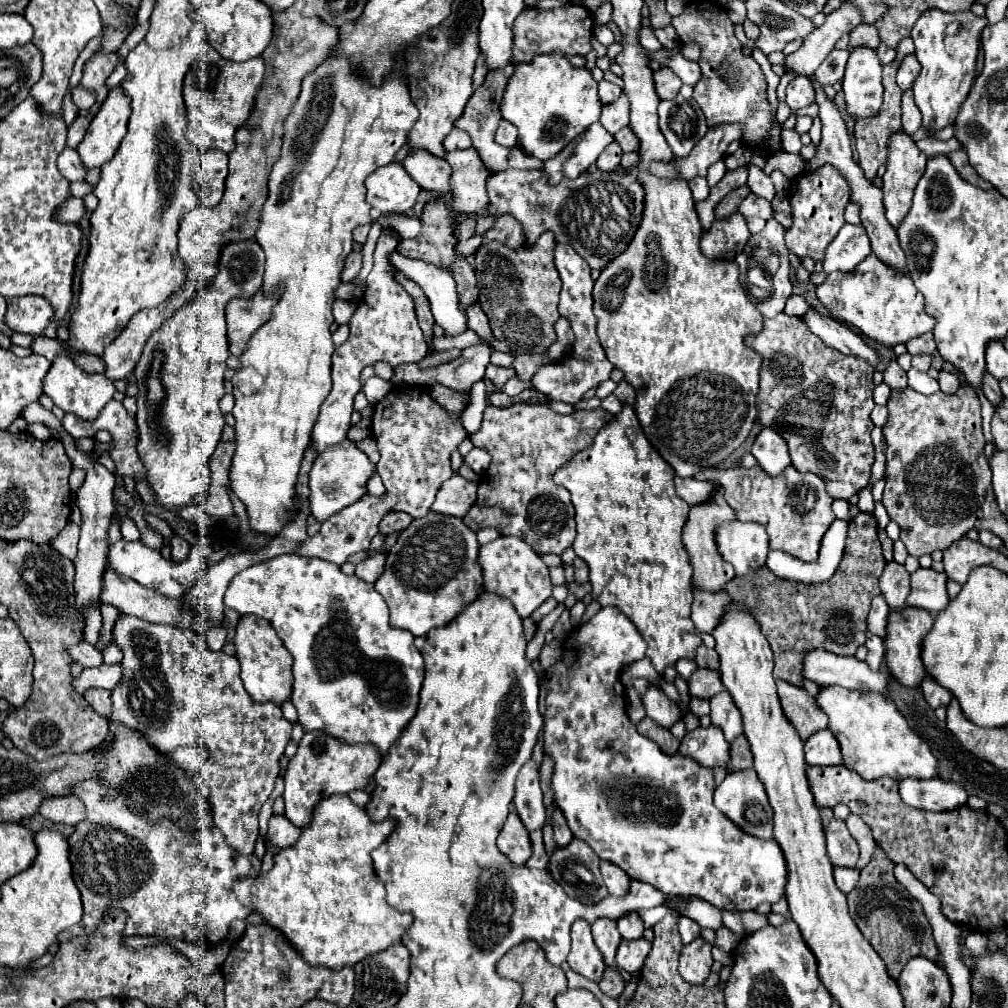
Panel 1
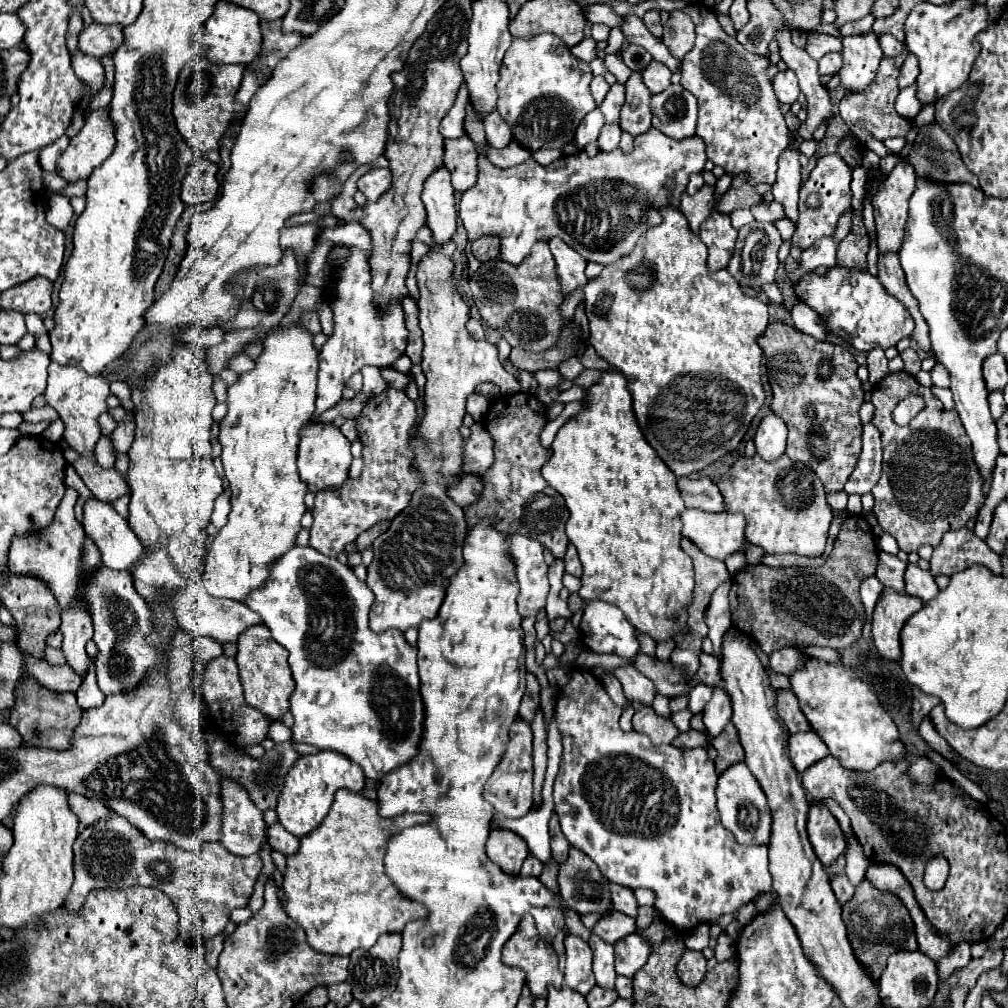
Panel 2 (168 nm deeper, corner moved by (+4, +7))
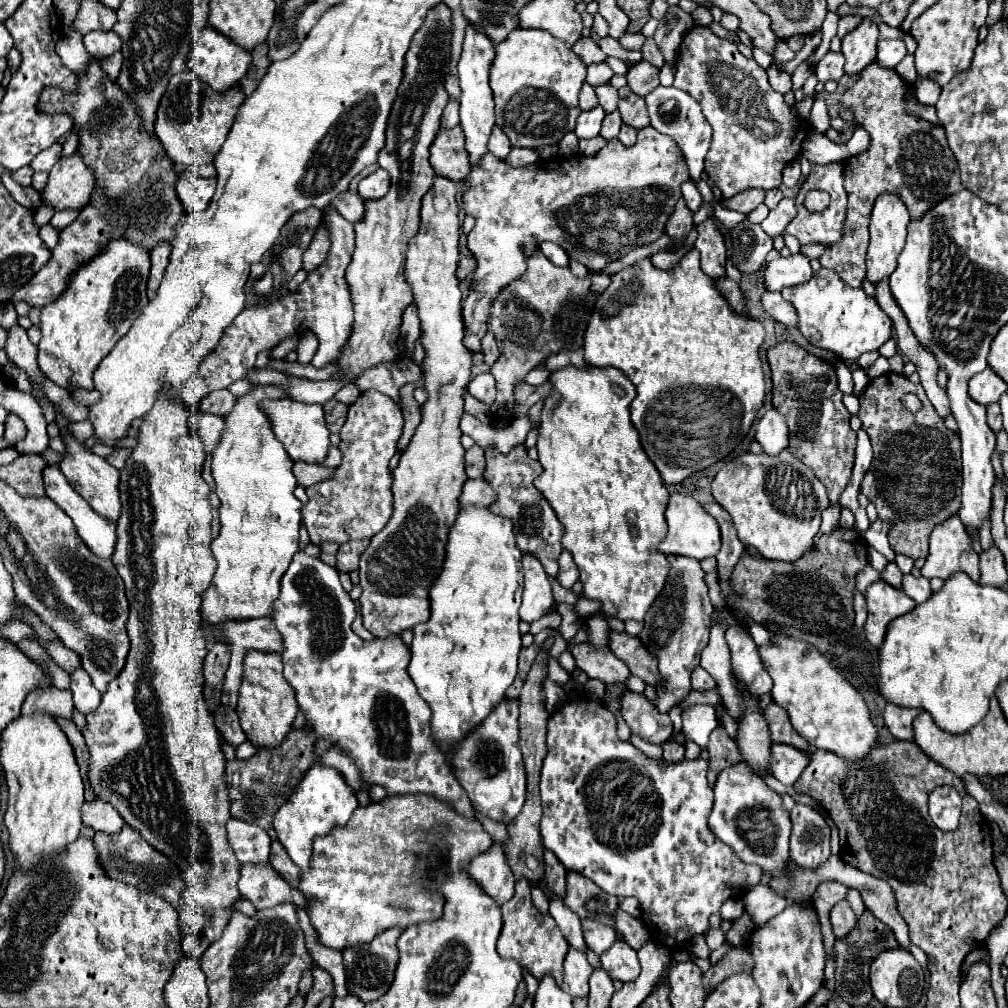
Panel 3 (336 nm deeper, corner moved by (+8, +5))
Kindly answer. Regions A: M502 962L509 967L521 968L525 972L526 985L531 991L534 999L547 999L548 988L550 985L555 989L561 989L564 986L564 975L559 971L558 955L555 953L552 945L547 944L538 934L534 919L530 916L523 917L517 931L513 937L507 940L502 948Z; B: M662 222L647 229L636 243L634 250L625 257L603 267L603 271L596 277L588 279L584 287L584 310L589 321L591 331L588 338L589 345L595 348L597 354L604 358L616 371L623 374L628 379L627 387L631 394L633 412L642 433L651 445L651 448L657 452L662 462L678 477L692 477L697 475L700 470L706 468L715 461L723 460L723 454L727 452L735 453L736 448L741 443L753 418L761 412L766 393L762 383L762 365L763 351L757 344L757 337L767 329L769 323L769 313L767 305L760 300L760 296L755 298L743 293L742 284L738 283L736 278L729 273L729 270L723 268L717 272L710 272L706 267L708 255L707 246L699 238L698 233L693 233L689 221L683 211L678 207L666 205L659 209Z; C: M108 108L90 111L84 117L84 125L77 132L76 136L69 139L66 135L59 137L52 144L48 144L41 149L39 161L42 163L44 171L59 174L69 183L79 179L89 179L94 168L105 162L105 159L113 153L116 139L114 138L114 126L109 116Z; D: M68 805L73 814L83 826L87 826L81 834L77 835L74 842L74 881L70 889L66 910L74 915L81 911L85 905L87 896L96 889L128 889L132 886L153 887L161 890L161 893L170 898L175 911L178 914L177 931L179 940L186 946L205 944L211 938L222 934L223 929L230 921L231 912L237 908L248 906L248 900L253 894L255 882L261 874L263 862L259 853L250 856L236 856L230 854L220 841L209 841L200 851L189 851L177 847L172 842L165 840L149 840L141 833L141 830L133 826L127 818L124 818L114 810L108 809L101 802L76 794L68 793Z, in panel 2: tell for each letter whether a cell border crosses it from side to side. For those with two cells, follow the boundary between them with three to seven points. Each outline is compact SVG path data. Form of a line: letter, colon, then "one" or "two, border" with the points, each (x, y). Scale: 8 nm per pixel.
A: one
B: one
C: two, border (70, 139), (66, 148), (56, 160), (56, 172)
D: two, border (109, 809), (105, 818), (94, 821), (87, 826)

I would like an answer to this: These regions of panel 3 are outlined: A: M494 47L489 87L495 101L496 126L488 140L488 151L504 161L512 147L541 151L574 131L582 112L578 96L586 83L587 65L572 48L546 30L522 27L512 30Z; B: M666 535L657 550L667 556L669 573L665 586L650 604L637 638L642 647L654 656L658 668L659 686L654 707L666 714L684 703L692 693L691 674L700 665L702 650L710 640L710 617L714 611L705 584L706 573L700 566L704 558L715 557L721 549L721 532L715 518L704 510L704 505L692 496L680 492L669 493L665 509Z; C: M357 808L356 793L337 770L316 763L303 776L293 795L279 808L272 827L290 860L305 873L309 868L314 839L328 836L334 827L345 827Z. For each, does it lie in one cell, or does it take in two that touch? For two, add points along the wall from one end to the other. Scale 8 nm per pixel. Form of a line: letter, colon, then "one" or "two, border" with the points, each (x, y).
A: two, border (496, 126), (508, 138), (511, 147)
B: two, border (667, 557), (670, 554), (686, 555), (699, 561)
C: one

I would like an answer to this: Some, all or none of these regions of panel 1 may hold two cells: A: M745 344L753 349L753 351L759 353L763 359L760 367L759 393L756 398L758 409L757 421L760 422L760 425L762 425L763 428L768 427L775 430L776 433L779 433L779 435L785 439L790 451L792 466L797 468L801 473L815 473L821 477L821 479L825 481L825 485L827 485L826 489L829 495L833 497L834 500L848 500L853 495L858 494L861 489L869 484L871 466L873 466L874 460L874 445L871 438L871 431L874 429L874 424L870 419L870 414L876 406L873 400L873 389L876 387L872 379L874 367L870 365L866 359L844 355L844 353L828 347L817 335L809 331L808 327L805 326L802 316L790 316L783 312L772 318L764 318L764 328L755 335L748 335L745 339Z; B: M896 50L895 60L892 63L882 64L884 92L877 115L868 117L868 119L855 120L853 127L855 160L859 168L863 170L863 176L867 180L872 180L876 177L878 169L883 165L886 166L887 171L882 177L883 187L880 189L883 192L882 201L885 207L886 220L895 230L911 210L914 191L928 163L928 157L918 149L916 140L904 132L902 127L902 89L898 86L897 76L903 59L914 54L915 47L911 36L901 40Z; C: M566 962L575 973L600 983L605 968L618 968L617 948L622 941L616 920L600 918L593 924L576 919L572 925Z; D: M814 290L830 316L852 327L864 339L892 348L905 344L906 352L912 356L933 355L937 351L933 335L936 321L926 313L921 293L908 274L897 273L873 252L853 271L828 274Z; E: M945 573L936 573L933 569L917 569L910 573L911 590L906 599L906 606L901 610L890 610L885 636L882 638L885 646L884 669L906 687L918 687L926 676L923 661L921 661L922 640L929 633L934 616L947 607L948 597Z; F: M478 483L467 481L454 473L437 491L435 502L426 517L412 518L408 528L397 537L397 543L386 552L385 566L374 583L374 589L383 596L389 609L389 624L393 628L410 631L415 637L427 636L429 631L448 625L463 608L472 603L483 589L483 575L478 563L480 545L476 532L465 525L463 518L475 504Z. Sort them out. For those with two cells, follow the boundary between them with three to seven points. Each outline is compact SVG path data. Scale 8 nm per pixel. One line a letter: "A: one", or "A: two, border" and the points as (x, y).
A: one
B: two, border (902, 131), (895, 132), (889, 138), (886, 165)
C: two, border (591, 924), (592, 940), (602, 956), (602, 961), (606, 967)
D: two, border (932, 332), (928, 331), (918, 334), (905, 344)
E: two, border (906, 606), (924, 608), (933, 616)
F: two, border (430, 512), (449, 514), (462, 518)

